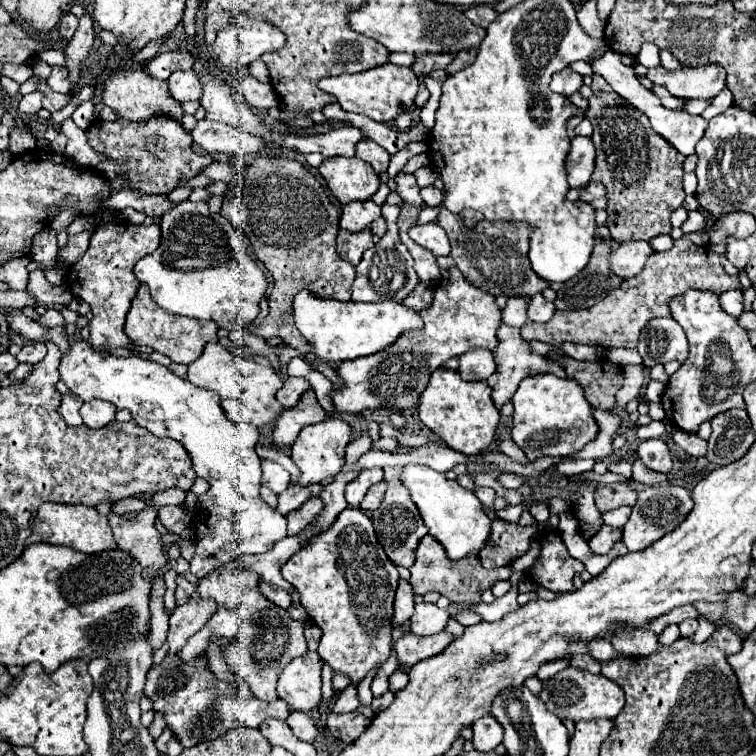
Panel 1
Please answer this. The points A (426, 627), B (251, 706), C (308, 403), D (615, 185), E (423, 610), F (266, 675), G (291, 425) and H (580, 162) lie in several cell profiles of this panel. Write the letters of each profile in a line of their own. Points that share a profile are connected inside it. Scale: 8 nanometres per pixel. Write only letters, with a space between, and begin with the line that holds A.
A E
B
C G
D
F
H

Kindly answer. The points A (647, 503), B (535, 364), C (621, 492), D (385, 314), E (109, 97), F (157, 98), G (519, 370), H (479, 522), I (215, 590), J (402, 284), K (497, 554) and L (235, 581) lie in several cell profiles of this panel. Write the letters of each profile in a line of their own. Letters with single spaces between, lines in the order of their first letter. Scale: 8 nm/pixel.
A
B G
C
D
E F
H
I L
J
K

